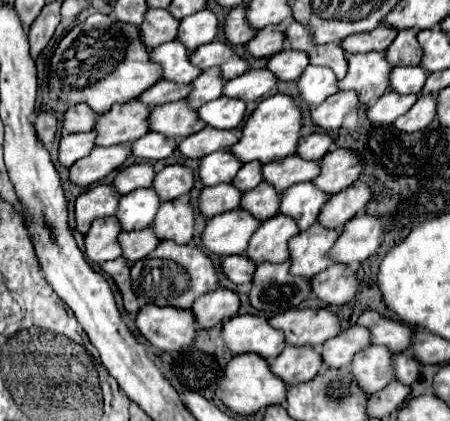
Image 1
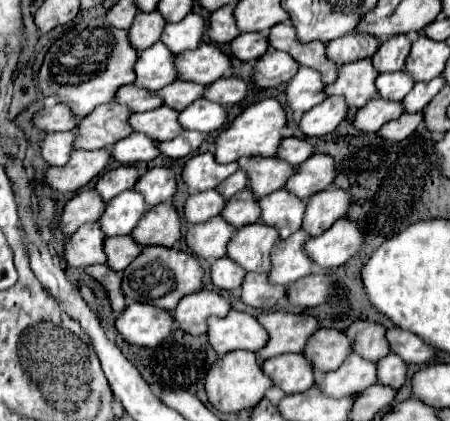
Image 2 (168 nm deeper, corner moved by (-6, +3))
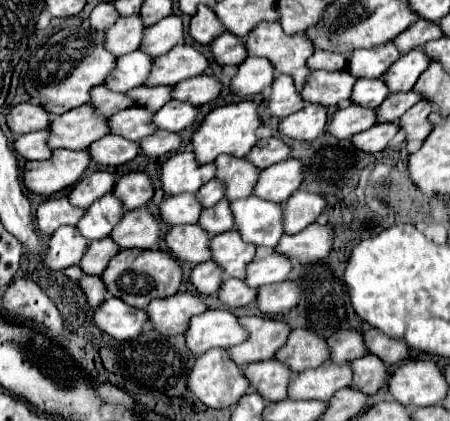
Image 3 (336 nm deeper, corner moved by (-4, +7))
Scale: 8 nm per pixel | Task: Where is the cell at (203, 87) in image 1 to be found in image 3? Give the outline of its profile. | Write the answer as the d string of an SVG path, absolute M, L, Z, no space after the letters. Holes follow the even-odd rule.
M140 86L132 88L132 92L126 92L126 96L132 96L132 100L136 100L138 106L156 112L170 100L170 92L172 86Z

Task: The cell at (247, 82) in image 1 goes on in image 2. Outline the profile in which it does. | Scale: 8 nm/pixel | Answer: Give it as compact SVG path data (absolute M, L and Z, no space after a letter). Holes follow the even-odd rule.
M228 76L228 78L220 78L214 84L210 84L204 98L224 104L224 106L232 106L246 98L248 88L250 88L250 82L246 82L238 76Z

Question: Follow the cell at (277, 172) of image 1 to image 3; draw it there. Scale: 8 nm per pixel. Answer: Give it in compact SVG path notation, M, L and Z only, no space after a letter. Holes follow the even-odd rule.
M218 156L214 164L216 164L216 178L224 180L228 200L248 198L252 194L260 168L252 166L246 158L234 156Z

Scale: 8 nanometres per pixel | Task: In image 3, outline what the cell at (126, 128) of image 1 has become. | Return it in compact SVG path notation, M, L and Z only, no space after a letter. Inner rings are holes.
M84 104L60 116L52 116L48 132L50 132L48 146L52 150L56 148L86 150L92 142L110 134L106 118L96 116L90 104Z

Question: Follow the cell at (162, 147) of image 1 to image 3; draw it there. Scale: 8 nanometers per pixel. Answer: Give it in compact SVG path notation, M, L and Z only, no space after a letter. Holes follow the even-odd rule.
M108 134L92 142L86 150L92 156L92 160L102 166L120 166L140 154L140 146L136 142L130 142L116 134Z

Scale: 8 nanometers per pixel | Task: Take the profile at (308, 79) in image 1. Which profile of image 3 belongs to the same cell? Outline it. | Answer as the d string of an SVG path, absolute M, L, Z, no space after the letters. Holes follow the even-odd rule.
M280 74L274 78L272 82L272 94L266 100L270 116L282 120L294 112L298 112L300 108L304 108L304 100L300 98L300 94L296 92L292 78L286 74Z

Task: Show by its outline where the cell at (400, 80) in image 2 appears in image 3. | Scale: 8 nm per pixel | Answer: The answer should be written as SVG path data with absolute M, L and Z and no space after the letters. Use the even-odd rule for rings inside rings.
M376 78L376 80L356 80L356 84L352 88L350 102L366 106L366 108L378 108L386 96L388 96L388 88L380 78Z

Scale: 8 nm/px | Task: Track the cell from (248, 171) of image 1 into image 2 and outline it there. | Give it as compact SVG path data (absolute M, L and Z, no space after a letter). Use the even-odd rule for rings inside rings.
M238 170L238 172L234 172L230 178L226 178L216 190L222 192L224 198L230 198L230 196L234 196L236 192L240 192L240 190L244 190L244 188L246 188L246 172Z

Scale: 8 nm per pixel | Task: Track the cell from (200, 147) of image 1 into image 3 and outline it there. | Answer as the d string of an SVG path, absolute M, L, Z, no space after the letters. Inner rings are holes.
M156 130L152 136L140 140L142 154L146 154L150 158L158 158L158 156L164 156L168 152L176 152L178 148L180 148L180 136L176 132Z

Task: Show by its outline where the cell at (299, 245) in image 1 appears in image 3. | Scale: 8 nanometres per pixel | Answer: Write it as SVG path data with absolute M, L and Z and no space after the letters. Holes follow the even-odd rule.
M268 254L264 258L254 258L252 264L248 264L248 274L244 282L252 288L260 288L266 284L276 284L286 280L288 272L292 270L292 264L286 256L282 254Z

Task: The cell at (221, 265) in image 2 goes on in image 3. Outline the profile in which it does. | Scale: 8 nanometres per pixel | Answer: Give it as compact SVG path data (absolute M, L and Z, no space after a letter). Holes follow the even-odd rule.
M208 260L204 264L194 266L194 270L190 272L190 284L196 288L198 294L212 296L220 290L222 276L224 276L224 270L218 264L214 264L212 260Z

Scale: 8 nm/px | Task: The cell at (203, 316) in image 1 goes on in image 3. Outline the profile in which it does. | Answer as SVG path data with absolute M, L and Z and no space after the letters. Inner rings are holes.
M178 292L170 298L158 298L148 304L146 314L152 322L152 328L162 336L184 334L188 328L188 320L200 312L208 310L208 306L192 292Z

